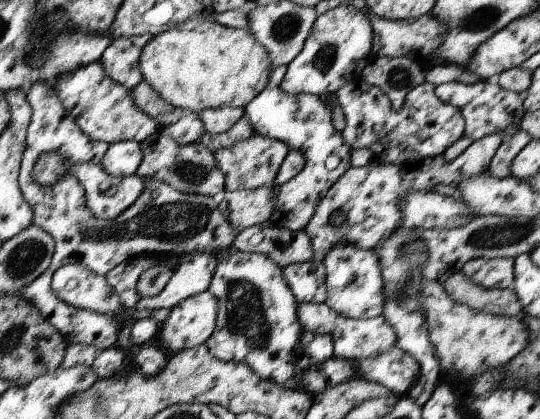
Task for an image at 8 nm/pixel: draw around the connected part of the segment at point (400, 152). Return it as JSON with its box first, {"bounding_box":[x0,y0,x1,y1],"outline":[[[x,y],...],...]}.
{"bounding_box":[333,78,465,164],"outline":[[[362,78],[343,85],[333,93],[346,121],[345,129],[341,131],[343,141],[352,149],[369,149],[377,159],[386,164],[408,163],[416,159],[446,154],[447,147],[451,147],[463,136],[465,121],[457,107],[437,98],[435,89],[436,87],[427,82],[417,85],[407,93],[403,107],[399,111],[393,111],[389,97],[379,87],[368,85]]]}

